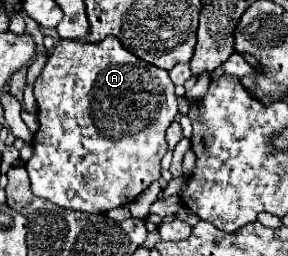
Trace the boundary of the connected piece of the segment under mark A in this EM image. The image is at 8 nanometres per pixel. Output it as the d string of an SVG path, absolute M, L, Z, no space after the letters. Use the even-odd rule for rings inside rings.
M114 37L100 43L62 39L52 49L42 75L34 83L40 129L34 135L34 157L26 163L32 191L58 207L106 213L132 203L152 181L160 179L160 161L166 155L166 129L178 113L174 83L166 69L154 67L126 51Z

